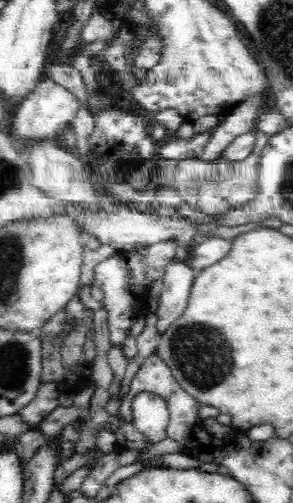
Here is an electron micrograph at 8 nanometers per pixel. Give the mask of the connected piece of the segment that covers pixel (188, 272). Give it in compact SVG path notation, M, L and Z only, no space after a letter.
M176 258L166 266L156 316L158 317L158 335L162 336L180 316L188 304L190 290L196 272L188 262L181 263Z

